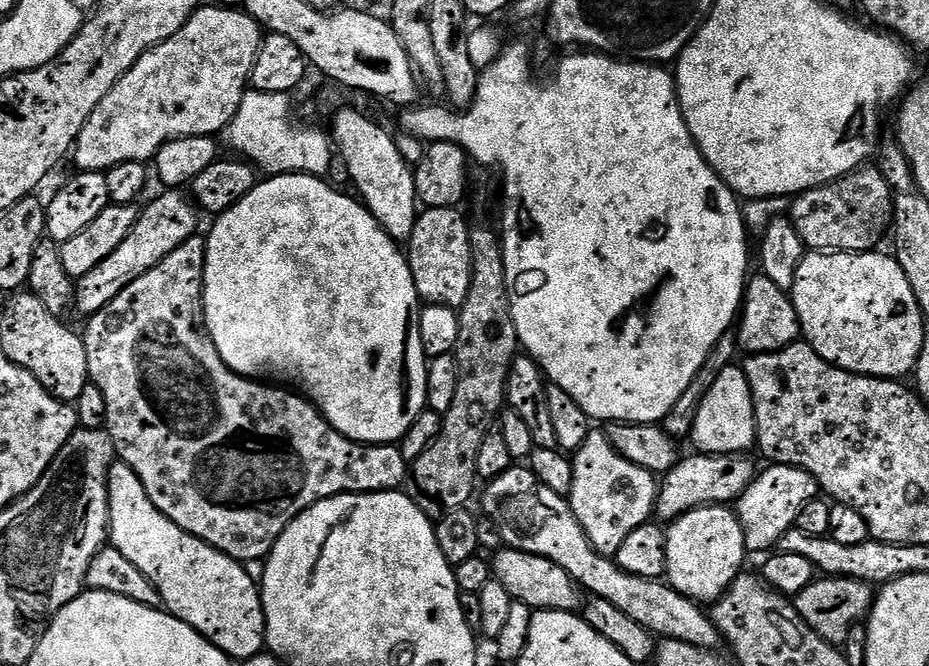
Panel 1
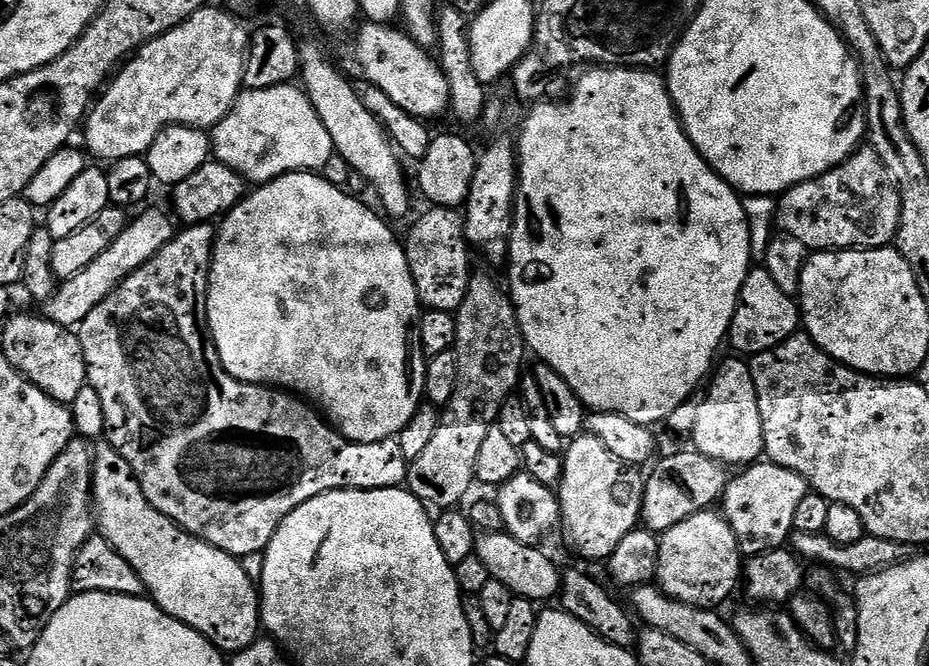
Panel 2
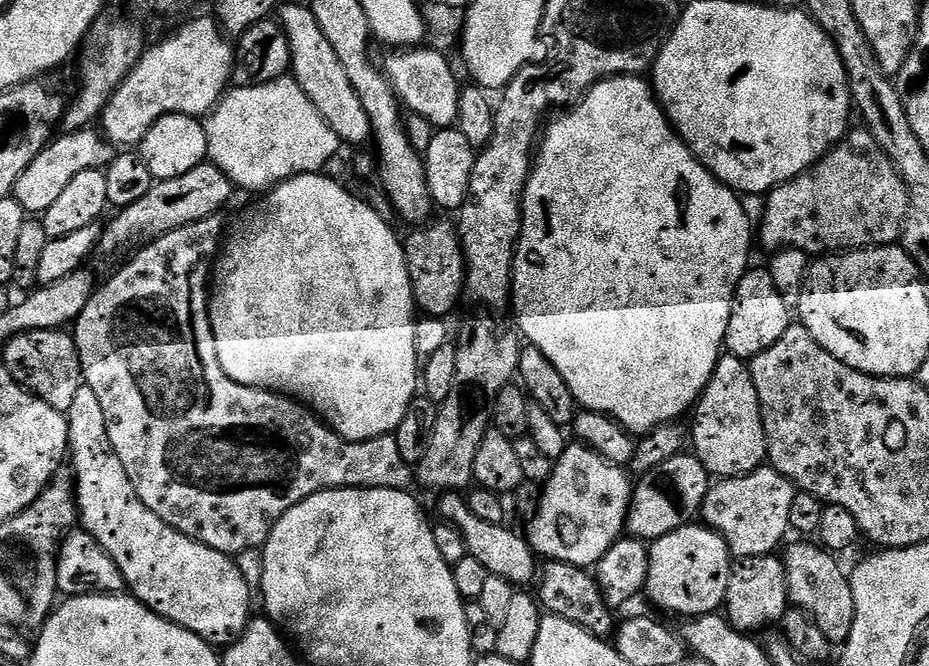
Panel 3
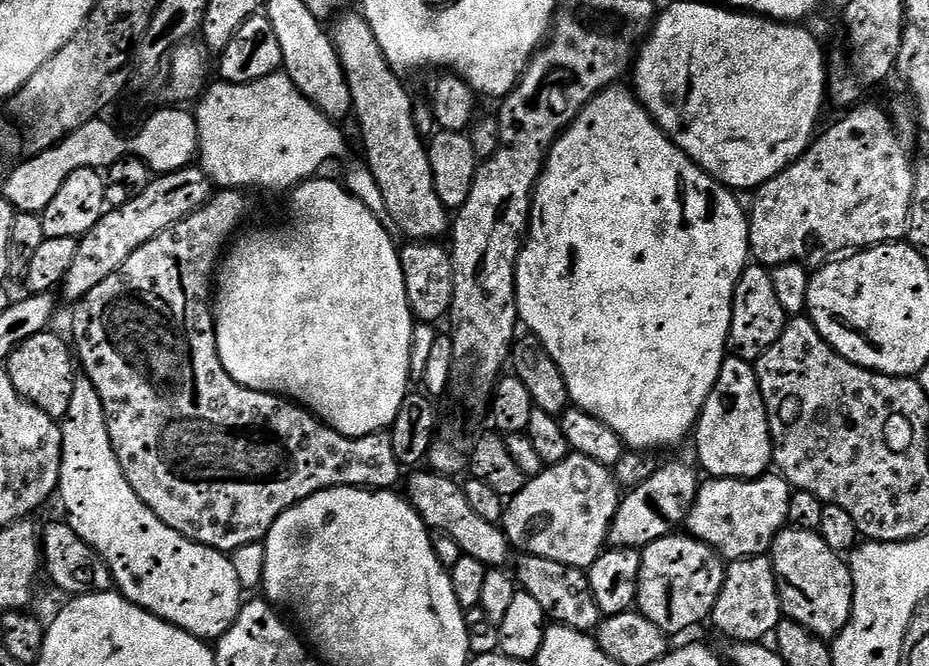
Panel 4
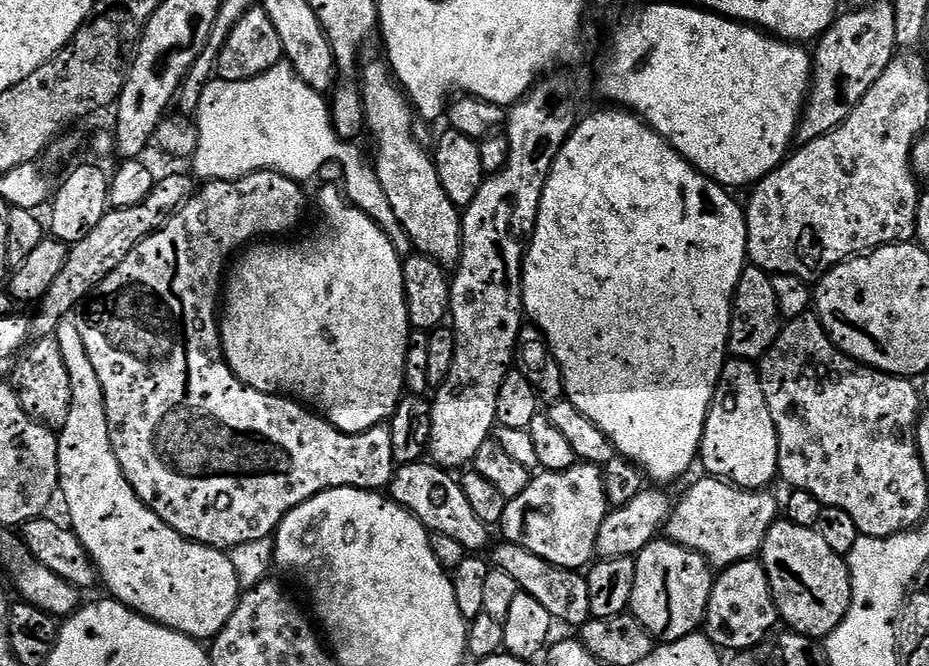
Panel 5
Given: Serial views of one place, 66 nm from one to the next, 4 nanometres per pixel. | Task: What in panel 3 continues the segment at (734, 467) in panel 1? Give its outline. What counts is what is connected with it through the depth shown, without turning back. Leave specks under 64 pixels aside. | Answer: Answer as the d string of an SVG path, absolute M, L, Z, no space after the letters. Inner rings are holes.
M681 454L662 462L652 472L639 477L632 490L626 532L637 540L651 542L684 528L701 515L710 487L708 471L695 454Z

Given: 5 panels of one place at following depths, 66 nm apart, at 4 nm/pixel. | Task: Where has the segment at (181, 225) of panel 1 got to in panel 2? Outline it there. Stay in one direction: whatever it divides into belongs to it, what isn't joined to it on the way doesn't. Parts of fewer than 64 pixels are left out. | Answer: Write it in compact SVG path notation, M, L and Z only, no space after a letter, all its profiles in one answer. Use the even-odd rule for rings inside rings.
M152 208L149 212L142 213L137 220L135 217L128 227L122 230L122 234L114 238L114 243L105 250L102 258L94 258L94 262L90 262L90 266L86 266L82 274L74 274L74 278L63 281L57 287L56 293L43 301L43 315L58 322L58 326L75 329L84 321L86 314L90 314L90 310L98 306L98 302L102 302L122 281L130 278L134 270L150 262L150 258L154 258L154 254L158 254L162 246L170 243L177 231L178 224L171 211L163 212L160 208Z

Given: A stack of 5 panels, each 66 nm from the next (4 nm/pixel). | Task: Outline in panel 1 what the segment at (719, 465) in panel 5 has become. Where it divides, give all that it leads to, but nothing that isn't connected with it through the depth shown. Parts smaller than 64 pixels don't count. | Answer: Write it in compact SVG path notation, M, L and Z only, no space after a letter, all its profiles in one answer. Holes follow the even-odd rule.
M729 366L722 370L714 381L709 392L701 399L694 418L691 442L697 444L699 451L714 456L734 456L749 451L748 447L756 444L756 415L754 414L754 402L750 394L750 382L746 382L746 374L743 367Z

